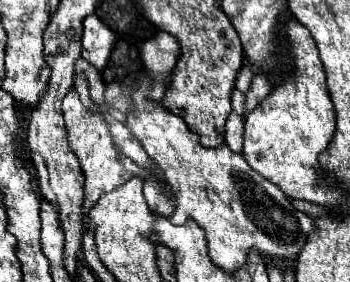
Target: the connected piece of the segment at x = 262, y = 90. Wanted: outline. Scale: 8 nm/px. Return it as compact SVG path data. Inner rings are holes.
M257 74L255 78L253 78L253 84L251 84L251 88L249 88L249 92L245 94L247 96L247 112L243 114L243 116L247 116L271 90L273 90L275 86L265 78L265 76L261 76L261 74Z

